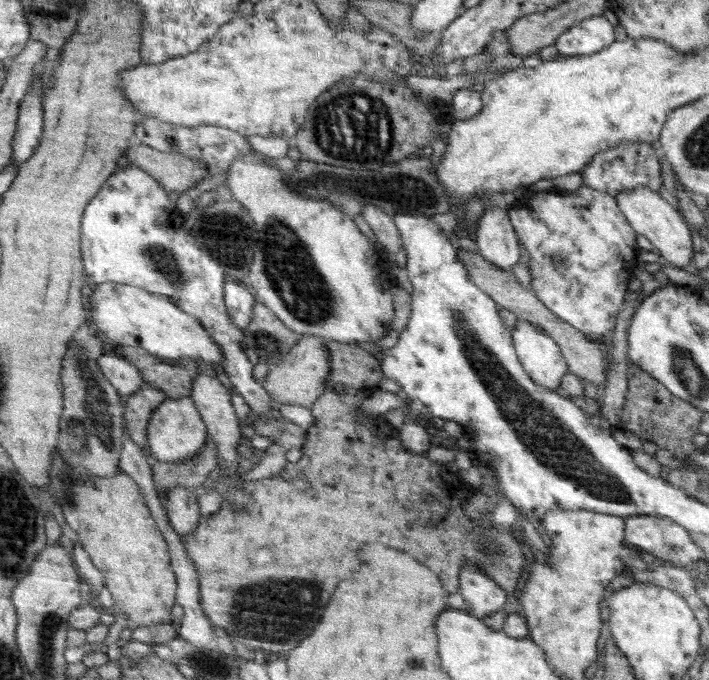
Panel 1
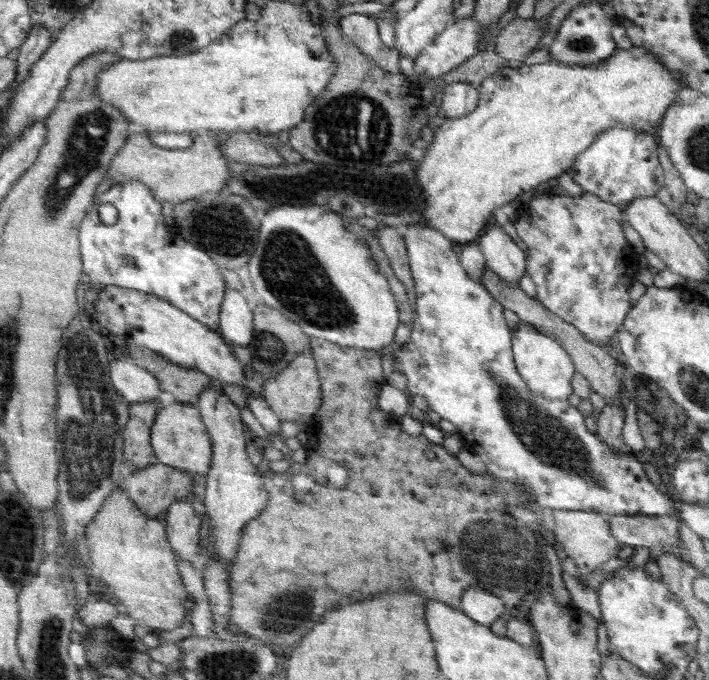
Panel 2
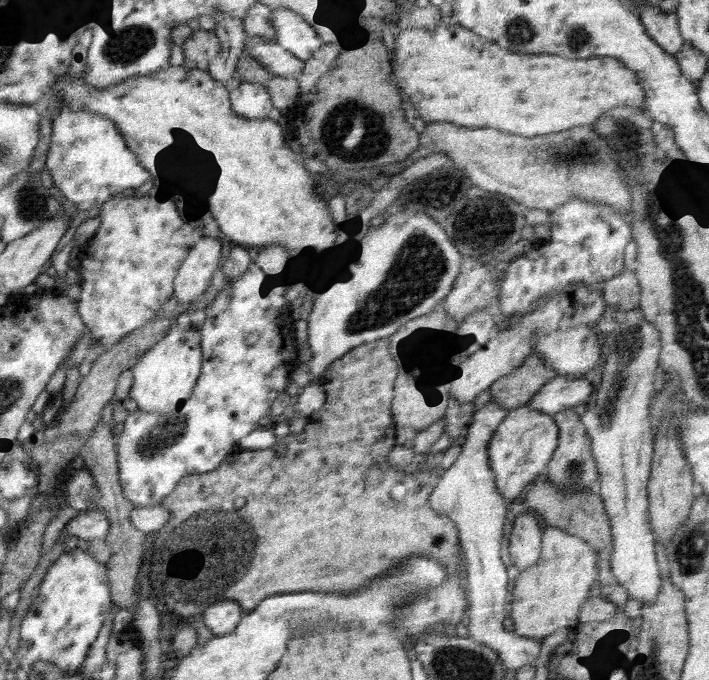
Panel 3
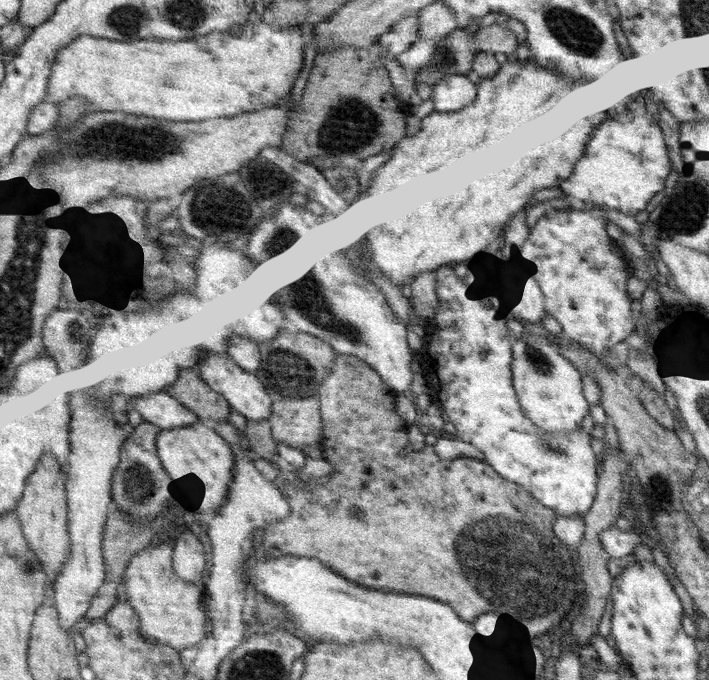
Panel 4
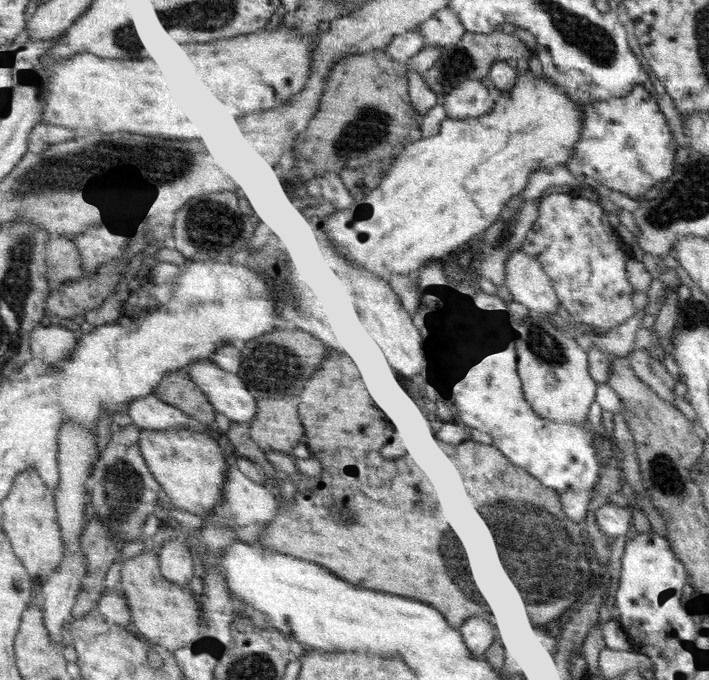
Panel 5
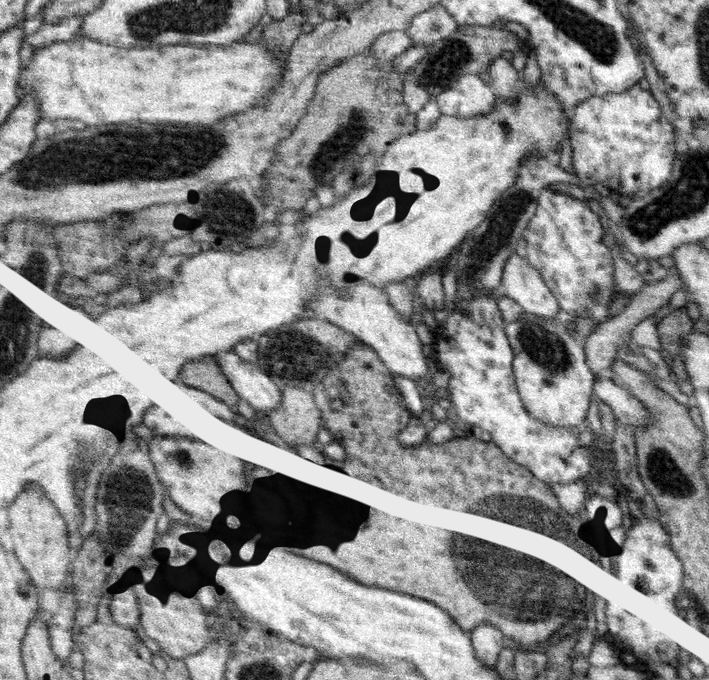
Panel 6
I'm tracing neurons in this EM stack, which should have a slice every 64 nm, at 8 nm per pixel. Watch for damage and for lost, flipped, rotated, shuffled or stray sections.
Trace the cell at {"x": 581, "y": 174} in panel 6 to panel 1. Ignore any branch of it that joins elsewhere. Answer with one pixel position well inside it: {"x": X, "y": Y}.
{"x": 629, "y": 165}

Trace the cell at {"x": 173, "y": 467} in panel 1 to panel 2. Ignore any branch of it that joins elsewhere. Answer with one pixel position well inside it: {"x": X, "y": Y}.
{"x": 155, "y": 489}

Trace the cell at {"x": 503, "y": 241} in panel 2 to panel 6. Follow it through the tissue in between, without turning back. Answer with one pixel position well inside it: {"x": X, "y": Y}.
{"x": 522, "y": 282}

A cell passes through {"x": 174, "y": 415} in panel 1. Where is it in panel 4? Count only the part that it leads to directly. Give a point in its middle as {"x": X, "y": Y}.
{"x": 199, "y": 461}

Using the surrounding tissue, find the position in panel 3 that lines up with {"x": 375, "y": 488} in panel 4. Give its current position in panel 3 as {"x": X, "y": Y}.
{"x": 337, "y": 480}

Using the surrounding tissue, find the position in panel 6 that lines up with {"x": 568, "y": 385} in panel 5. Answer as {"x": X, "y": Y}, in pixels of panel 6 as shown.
{"x": 564, "y": 380}

